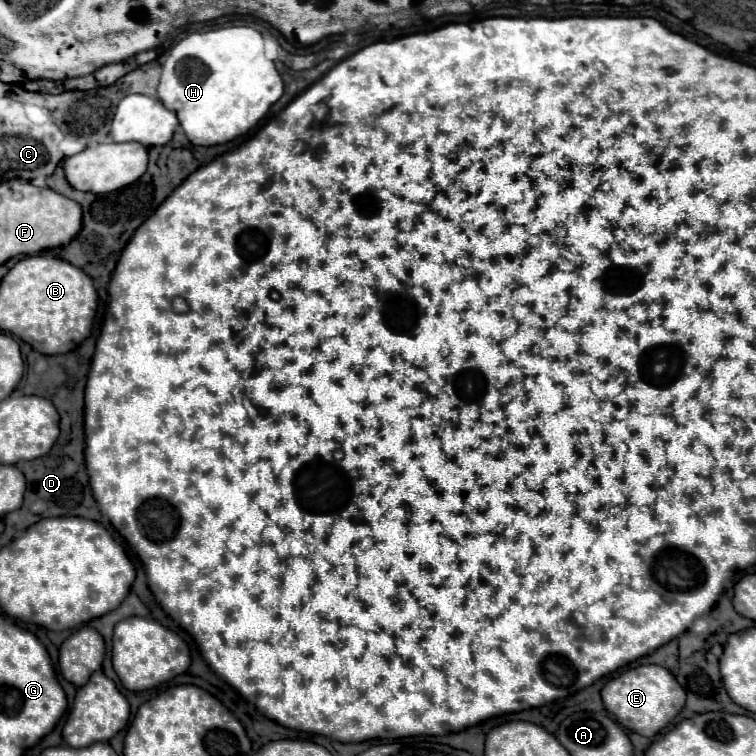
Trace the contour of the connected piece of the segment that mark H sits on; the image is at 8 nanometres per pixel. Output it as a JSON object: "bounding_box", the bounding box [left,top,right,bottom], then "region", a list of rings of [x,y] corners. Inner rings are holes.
{"bounding_box":[158,26,284,146],"region":[[[227,26],[194,32],[180,40],[162,66],[158,98],[178,114],[180,126],[194,146],[232,142],[252,130],[284,92],[284,82],[266,58],[264,38],[250,26]]]}

